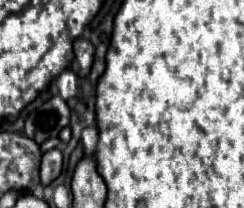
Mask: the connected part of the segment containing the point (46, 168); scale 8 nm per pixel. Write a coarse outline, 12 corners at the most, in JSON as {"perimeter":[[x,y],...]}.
{"perimeter":[[58,148],[42,154],[42,186],[62,172],[62,152]]}

